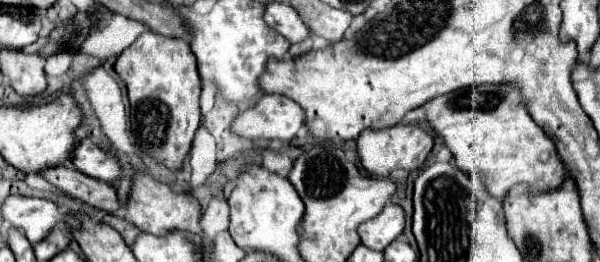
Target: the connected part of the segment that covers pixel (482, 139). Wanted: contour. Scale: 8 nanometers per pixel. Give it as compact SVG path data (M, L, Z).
M515 84L465 88L463 102L465 104L461 104L461 90L457 90L429 100L423 108L433 130L443 136L447 148L453 152L455 164L473 176L483 176L493 196L505 198L515 184L529 184L535 194L557 190L563 184L567 174L555 144L543 128L533 122L525 98Z

